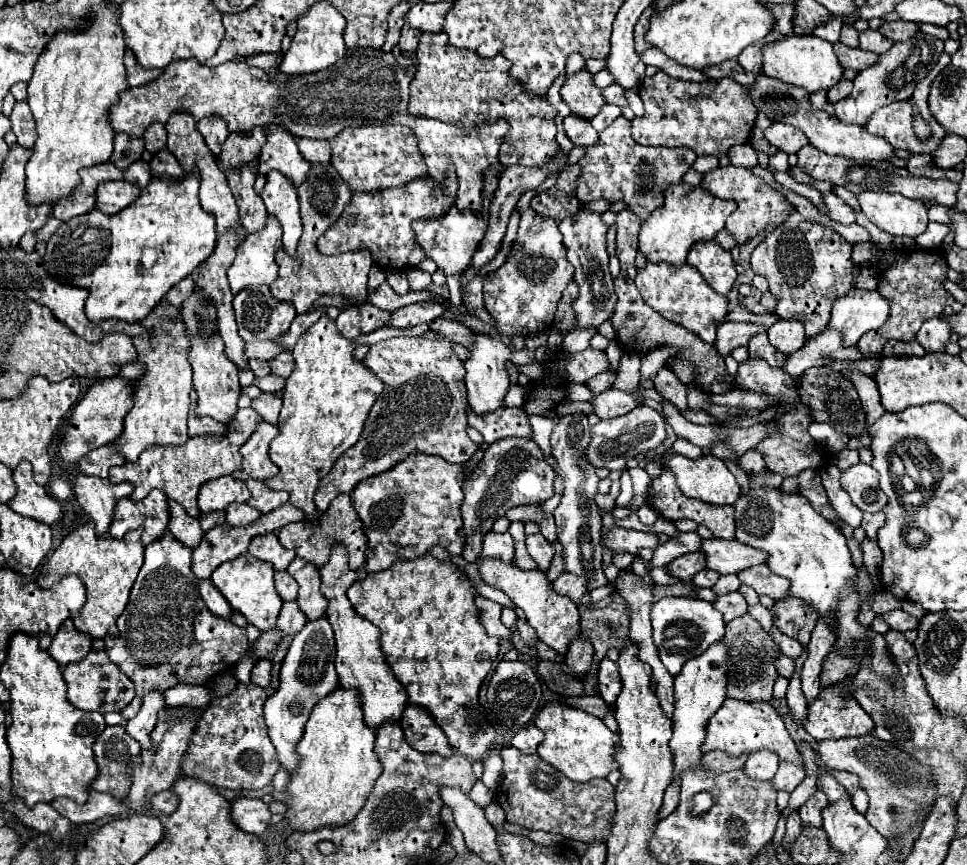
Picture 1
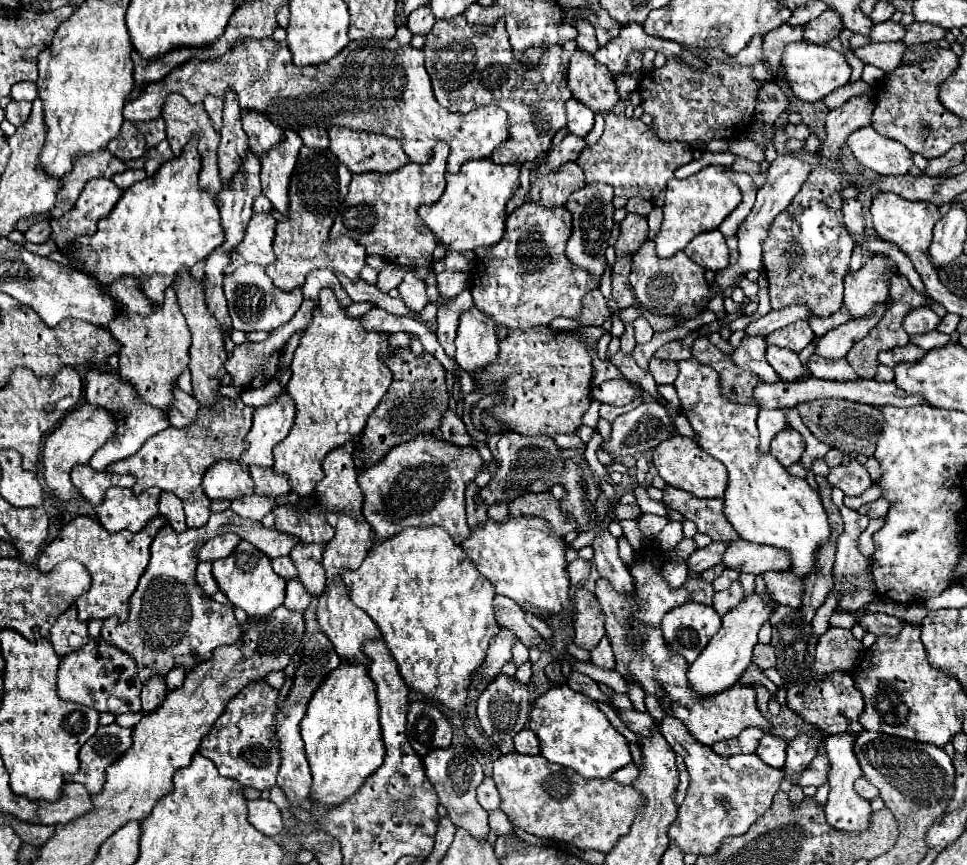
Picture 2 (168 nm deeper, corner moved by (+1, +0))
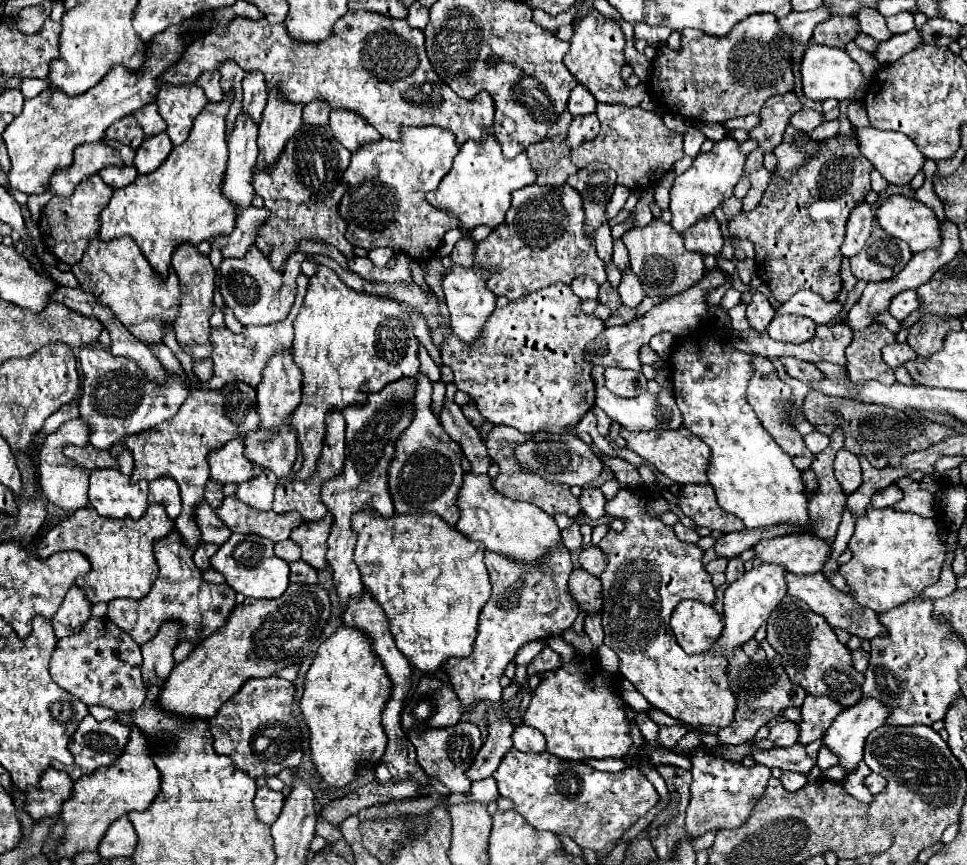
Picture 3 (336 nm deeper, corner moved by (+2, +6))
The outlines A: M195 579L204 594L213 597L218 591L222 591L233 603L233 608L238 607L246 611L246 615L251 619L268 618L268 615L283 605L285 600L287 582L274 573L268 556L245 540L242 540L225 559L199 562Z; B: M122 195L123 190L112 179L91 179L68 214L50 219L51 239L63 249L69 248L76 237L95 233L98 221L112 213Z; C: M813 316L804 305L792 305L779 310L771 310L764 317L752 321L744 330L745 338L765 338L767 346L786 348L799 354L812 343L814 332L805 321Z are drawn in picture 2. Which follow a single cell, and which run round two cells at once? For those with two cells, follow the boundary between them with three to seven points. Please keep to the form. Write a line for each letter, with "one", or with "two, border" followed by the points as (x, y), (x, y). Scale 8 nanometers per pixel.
A: two, border (212, 562), (211, 575), (219, 590)
B: one
C: two, border (804, 320), (799, 319), (786, 326), (777, 328), (764, 337)

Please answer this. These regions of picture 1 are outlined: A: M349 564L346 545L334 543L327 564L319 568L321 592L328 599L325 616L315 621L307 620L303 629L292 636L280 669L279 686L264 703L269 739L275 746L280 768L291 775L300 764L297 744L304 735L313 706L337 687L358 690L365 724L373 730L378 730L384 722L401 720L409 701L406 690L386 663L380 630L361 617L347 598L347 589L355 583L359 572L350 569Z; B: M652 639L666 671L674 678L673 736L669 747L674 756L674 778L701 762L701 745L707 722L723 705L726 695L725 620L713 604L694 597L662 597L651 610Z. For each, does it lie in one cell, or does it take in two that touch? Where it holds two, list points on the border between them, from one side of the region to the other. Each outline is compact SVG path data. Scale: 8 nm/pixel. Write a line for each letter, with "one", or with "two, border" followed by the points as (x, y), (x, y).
A: two, border (324, 616), (334, 636), (335, 658), (333, 663), (340, 685)
B: two, border (721, 638), (718, 638), (701, 654), (693, 656), (686, 661), (674, 678)

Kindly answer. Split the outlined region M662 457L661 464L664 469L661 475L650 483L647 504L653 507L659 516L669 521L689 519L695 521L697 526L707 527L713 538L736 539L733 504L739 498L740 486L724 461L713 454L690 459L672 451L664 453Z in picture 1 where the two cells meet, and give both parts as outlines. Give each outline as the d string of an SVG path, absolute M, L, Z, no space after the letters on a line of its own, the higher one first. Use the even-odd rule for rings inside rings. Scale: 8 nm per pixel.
M672 451L662 455L661 464L664 468L673 472L676 479L676 485L681 493L692 499L699 499L705 503L712 505L733 505L735 500L739 498L740 486L736 481L733 473L729 471L727 465L721 459L717 459L713 454L702 455L697 459L690 459L679 453Z
M664 468L662 471L661 475L650 483L647 499L647 504L653 507L659 513L659 516L669 519L669 521L689 519L695 521L697 526L704 525L707 527L712 533L713 538L736 539L735 509L733 505L712 505L712 503L705 503L705 501L699 501L699 499L686 497L677 487L673 472L667 468Z

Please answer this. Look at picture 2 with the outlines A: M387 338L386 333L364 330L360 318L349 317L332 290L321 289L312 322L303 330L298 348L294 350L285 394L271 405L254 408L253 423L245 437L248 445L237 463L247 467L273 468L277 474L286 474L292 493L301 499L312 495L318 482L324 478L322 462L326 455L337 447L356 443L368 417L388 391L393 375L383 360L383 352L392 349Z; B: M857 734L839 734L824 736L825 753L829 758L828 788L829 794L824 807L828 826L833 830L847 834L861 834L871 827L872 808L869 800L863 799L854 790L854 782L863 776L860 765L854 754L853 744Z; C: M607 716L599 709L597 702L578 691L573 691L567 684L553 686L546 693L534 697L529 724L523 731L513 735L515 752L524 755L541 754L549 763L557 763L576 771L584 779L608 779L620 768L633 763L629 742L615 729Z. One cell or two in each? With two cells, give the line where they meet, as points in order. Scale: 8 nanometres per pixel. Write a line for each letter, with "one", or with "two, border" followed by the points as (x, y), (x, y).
A: two, border (285, 394), (292, 401), (294, 407), (293, 423), (287, 434), (272, 450), (273, 467)
B: one
C: two, border (528, 726), (538, 740), (540, 753)

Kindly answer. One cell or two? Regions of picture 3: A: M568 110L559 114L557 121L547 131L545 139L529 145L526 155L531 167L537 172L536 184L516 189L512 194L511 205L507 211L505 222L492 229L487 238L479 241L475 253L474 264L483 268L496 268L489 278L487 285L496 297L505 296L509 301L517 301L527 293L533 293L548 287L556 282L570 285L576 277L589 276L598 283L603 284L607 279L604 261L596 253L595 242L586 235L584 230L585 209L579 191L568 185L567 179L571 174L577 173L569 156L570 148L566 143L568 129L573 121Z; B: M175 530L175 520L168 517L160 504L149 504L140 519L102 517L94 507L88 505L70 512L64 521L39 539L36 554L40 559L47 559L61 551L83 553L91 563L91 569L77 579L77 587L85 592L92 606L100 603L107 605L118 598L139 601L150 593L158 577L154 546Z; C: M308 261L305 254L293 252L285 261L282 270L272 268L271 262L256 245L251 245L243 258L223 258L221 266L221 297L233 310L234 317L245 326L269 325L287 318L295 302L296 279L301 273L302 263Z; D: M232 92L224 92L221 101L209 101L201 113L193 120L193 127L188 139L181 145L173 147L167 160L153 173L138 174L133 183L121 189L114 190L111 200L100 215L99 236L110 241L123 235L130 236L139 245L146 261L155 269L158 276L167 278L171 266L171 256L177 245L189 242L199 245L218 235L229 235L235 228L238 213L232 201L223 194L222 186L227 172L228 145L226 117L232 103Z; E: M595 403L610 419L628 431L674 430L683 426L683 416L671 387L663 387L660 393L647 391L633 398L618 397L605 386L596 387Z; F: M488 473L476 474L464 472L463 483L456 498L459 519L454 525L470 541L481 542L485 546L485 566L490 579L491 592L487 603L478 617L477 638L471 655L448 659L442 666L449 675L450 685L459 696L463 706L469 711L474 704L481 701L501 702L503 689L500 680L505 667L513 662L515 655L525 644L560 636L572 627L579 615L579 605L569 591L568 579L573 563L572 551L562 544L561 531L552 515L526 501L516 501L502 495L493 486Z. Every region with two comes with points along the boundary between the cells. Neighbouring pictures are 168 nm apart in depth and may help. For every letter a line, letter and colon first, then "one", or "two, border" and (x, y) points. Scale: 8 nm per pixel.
A: two, border (565, 182), (559, 185), (536, 184)
B: one
C: one
D: one
E: one
F: two, border (561, 544), (551, 547), (536, 562), (522, 562), (501, 552), (486, 550)

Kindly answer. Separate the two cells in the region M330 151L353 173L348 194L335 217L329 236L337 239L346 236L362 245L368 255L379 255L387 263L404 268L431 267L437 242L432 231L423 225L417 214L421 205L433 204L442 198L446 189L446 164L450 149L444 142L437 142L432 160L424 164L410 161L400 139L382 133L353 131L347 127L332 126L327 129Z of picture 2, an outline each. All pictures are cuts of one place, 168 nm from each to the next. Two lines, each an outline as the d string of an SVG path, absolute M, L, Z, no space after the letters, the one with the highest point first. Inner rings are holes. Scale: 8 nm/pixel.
M335 126L327 129L327 133L330 151L355 175L389 175L411 163L407 153L404 152L400 139L388 137L382 133L353 131L347 127Z
M437 142L433 150L432 160L424 164L408 163L398 171L389 175L380 174L353 174L348 194L335 217L330 229L329 236L337 239L339 236L346 236L356 243L362 245L368 255L379 255L387 263L394 263L404 268L431 267L432 256L436 249L437 242L432 231L423 225L417 214L421 205L433 204L442 198L446 189L446 164L450 149L444 142Z

